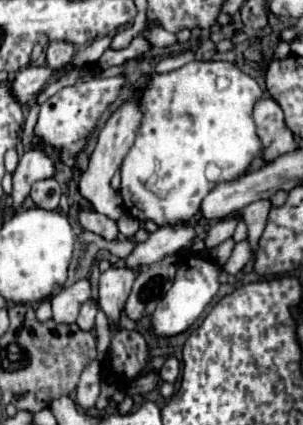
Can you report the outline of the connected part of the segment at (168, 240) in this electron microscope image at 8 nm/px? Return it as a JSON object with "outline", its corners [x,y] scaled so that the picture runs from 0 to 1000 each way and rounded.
{"outline":[[[538,529],[512,548],[485,558],[485,567],[459,572],[439,595],[413,609],[419,628],[446,628],[446,642],[459,642],[479,624],[518,619],[545,609],[551,600],[578,600],[604,581],[624,576],[624,567],[644,558],[644,539],[611,529]]]}

